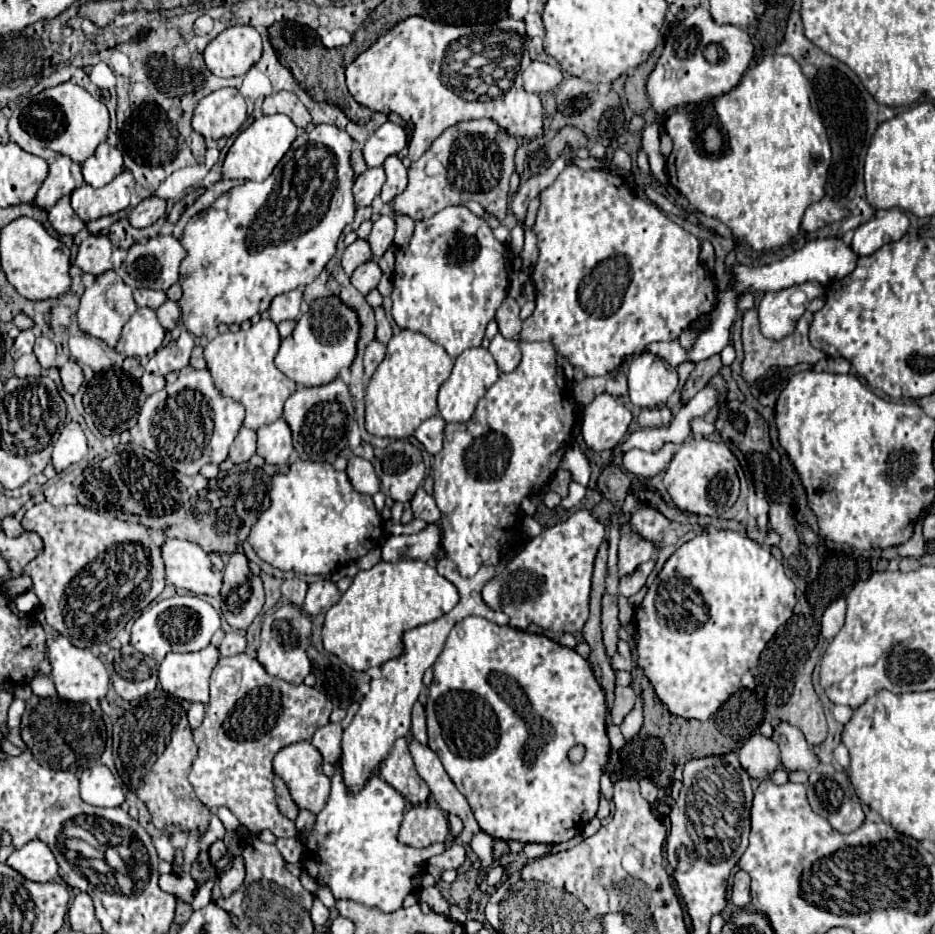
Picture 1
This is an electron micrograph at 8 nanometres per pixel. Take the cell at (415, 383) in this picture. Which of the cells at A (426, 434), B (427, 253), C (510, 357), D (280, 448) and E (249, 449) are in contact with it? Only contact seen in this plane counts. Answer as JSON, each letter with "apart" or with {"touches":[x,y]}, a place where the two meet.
{"A":{"touches":[423,421]},"B":{"touches":[431,340]},"C":"apart","D":"apart","E":"apart"}

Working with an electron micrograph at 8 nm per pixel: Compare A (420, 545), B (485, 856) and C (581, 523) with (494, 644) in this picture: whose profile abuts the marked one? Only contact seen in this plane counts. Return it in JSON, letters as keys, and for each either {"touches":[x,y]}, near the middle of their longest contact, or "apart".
{"A":"apart","B":{"touches":[487,834]},"C":{"touches":[517,627]}}

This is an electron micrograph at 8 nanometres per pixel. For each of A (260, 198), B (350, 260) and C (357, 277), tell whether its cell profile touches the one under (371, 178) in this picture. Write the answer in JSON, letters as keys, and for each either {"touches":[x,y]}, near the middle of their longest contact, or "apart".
{"A":{"touches":[352,194]},"B":"apart","C":"apart"}

